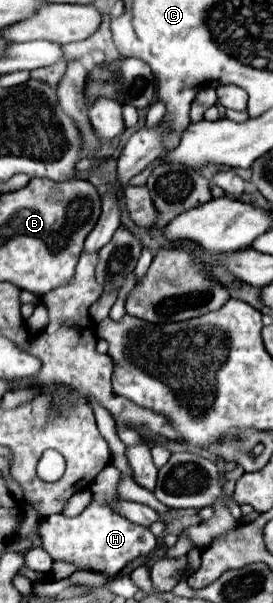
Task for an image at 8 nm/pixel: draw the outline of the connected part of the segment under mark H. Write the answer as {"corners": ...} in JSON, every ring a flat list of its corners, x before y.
{"corners":[[108,464,94,480,92,492,94,498,86,510,74,518,66,518,62,514,54,514,42,520,40,536,42,548,52,556,52,560,70,562,82,566,84,570,104,572,104,574,118,574,130,560,138,556,146,556,156,548,156,536,146,528,128,522,126,518,118,516,112,508,106,506,108,498,116,496,116,484,120,480,120,470]]}

